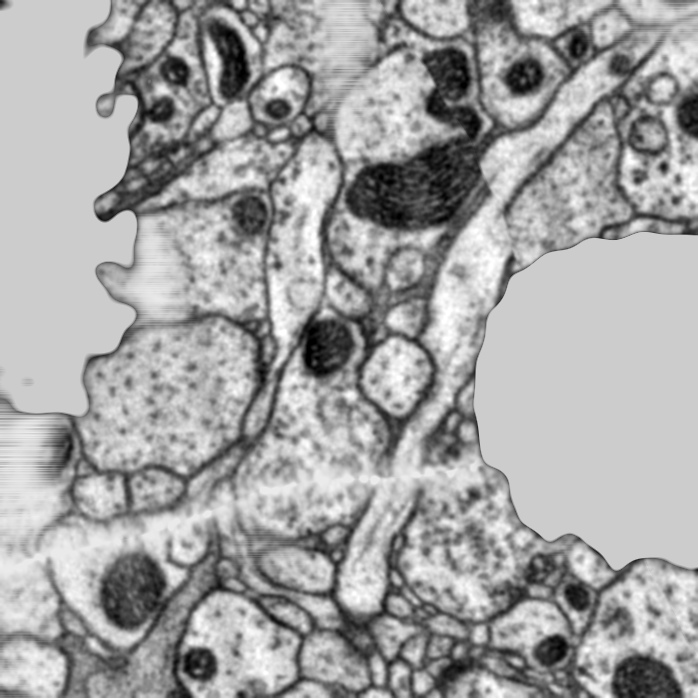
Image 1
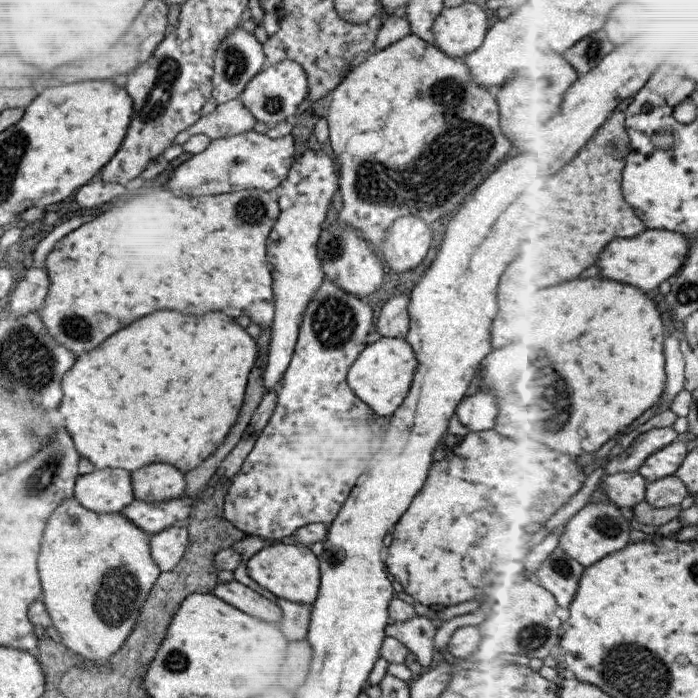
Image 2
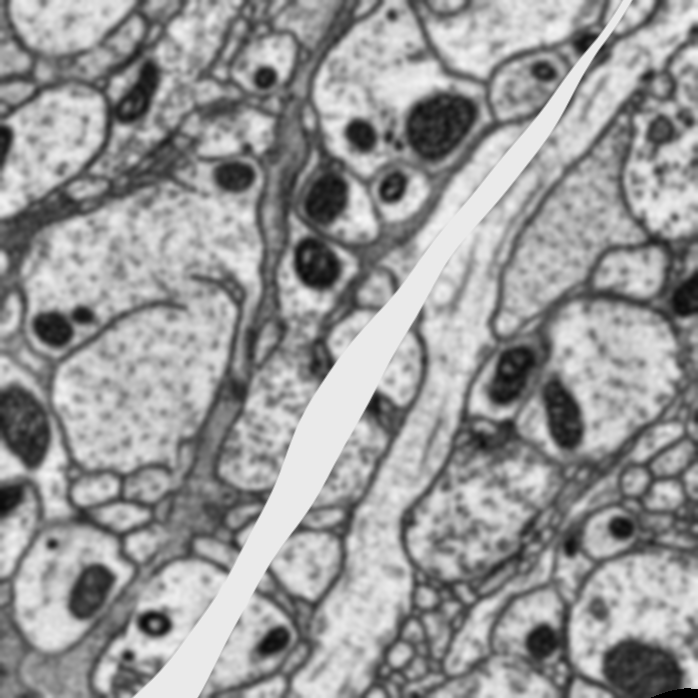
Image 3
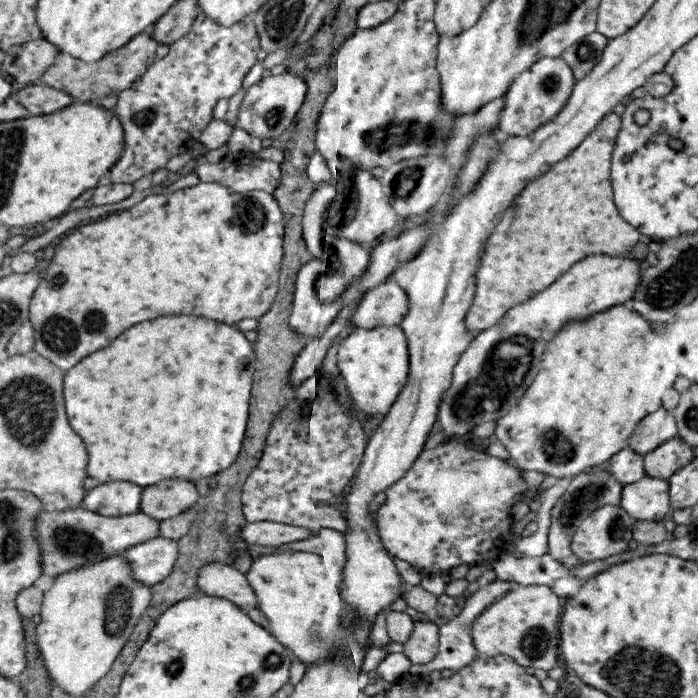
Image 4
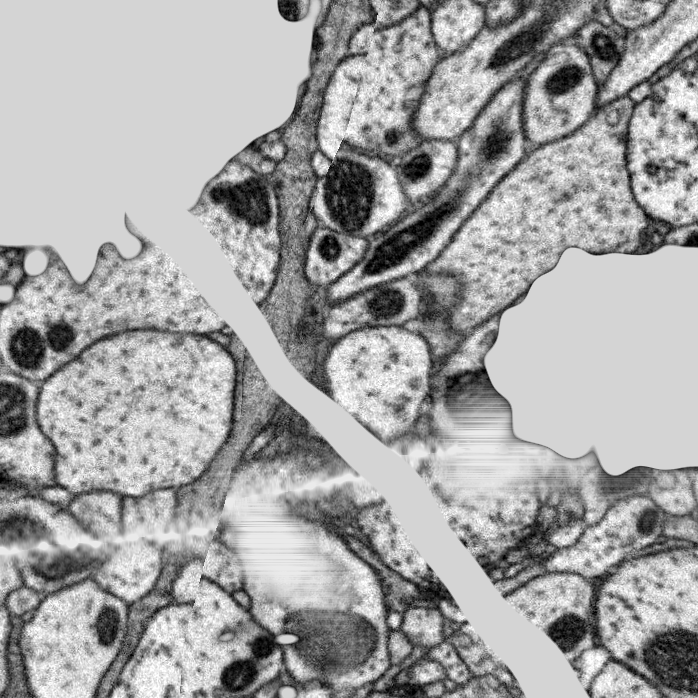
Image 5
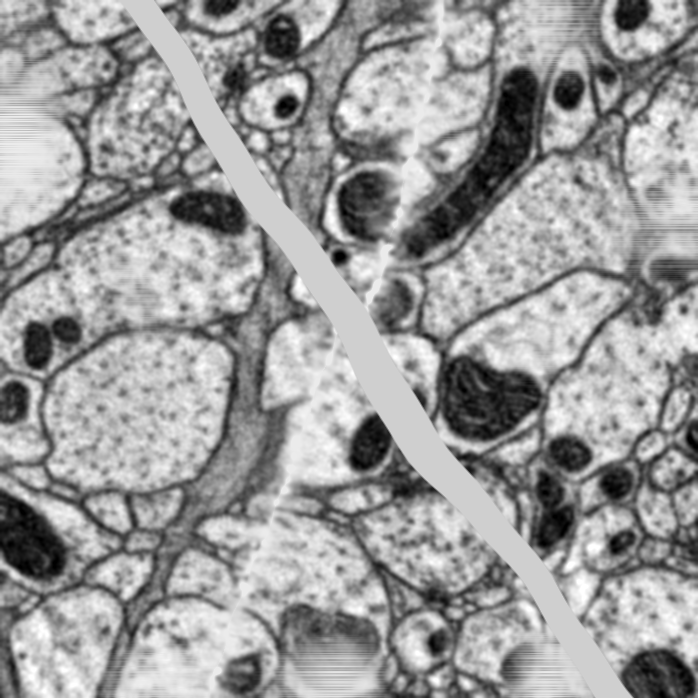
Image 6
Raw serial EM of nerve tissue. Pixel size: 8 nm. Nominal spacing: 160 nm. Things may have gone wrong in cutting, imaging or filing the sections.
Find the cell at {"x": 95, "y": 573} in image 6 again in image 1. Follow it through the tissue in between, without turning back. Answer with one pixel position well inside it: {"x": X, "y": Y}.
{"x": 192, "y": 543}

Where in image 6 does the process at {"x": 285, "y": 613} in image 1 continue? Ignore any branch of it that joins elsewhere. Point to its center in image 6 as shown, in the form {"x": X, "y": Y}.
{"x": 199, "y": 573}

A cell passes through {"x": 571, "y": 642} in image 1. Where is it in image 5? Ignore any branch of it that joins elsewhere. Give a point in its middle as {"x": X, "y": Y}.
{"x": 552, "y": 614}

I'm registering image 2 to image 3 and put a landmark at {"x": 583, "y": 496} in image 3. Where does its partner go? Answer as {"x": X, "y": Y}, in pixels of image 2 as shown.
{"x": 574, "y": 498}

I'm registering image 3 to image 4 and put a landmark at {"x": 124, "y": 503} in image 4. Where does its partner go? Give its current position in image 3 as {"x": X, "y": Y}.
{"x": 108, "y": 495}

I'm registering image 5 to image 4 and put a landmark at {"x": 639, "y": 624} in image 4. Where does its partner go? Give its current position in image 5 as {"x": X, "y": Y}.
{"x": 677, "y": 607}

